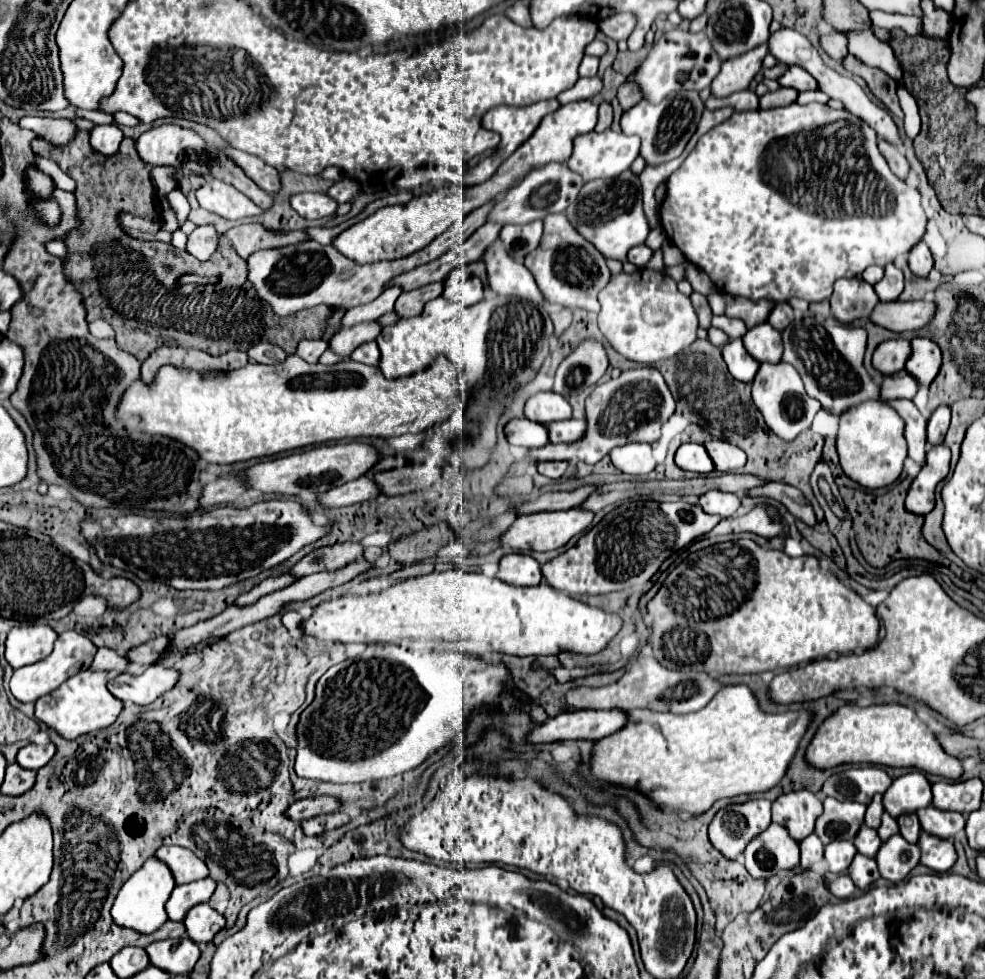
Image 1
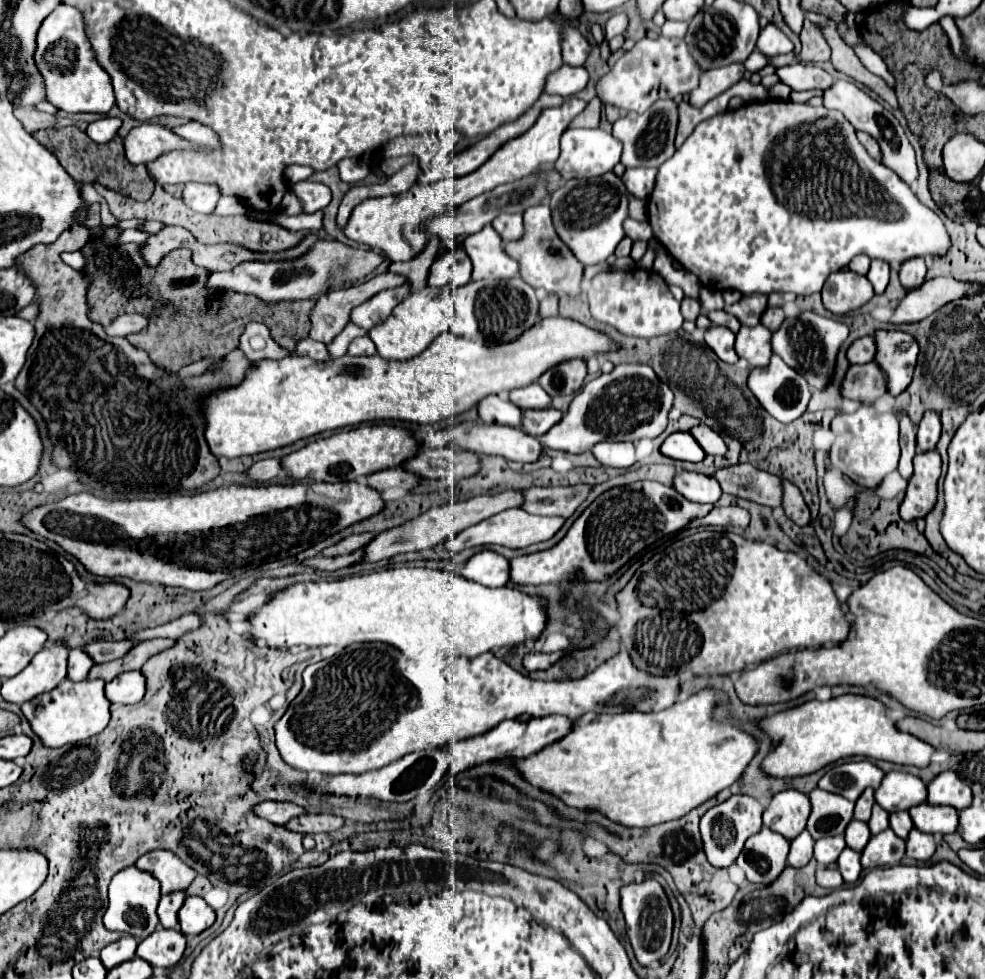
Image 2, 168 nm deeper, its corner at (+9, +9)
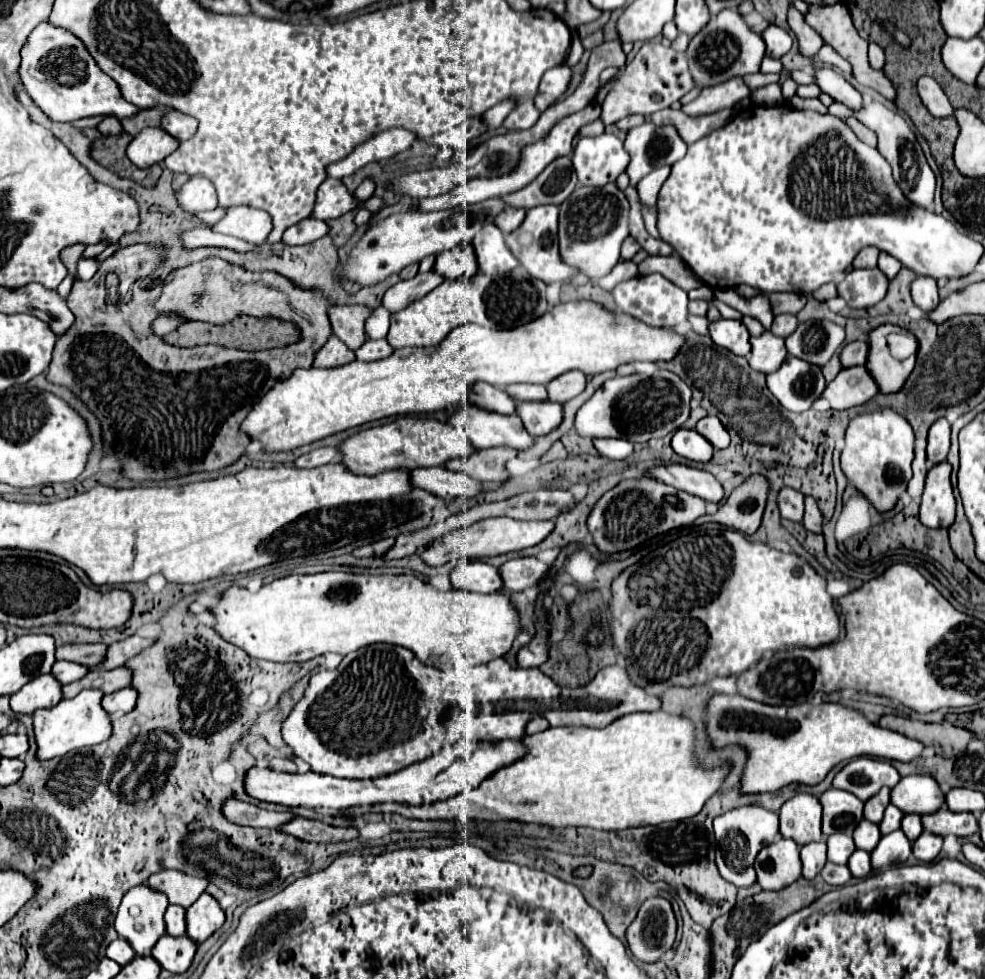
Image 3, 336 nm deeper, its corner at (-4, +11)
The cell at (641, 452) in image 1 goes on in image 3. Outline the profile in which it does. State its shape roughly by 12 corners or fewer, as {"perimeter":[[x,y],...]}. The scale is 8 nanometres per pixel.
{"perimeter":[[599,438],[593,444],[607,460],[633,454],[627,440]]}

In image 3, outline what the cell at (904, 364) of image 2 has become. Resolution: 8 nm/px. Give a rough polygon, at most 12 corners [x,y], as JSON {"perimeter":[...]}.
{"perimeter":[[885,324],[869,334],[865,364],[883,394],[905,386],[915,356],[891,356],[887,336],[905,330]]}

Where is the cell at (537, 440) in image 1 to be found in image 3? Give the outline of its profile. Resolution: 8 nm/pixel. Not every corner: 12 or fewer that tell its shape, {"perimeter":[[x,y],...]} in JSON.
{"perimeter":[[485,382],[473,386],[469,402],[497,414],[515,414],[515,400]]}

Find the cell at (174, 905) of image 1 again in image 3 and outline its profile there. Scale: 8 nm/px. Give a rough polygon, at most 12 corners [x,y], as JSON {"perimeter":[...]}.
{"perimeter":[[169,906],[165,912],[167,934],[185,934],[185,908]]}

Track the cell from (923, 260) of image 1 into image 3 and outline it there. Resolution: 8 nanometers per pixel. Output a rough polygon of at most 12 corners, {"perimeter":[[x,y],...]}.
{"perimeter":[[919,276],[911,284],[913,302],[929,312],[939,304],[937,280]]}

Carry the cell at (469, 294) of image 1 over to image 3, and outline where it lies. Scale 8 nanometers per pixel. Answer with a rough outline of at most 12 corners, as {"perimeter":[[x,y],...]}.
{"perimeter":[[469,242],[437,254],[443,278],[473,278],[477,256]]}

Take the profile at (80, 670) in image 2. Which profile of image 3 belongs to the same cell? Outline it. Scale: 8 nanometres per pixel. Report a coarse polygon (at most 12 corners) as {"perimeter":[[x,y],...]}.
{"perimeter":[[55,662],[55,678],[63,684],[75,682],[89,672],[77,662]]}

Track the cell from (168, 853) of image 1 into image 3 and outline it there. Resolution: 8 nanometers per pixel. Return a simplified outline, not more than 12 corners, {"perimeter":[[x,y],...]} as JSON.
{"perimeter":[[179,870],[151,874],[147,884],[171,904],[189,908],[207,888],[207,878]]}

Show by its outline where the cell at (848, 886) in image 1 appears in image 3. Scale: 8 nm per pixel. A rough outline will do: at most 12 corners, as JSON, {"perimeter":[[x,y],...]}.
{"perimeter":[[827,862],[821,876],[831,886],[845,886],[853,876],[847,866]]}

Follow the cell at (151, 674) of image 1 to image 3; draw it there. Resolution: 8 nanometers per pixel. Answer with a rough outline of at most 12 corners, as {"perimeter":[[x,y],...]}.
{"perimeter":[[133,686],[107,694],[103,708],[109,714],[131,712],[139,692]]}

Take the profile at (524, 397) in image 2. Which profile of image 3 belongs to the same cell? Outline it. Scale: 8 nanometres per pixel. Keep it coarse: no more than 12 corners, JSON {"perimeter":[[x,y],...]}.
{"perimeter":[[511,384],[505,392],[513,400],[543,402],[547,388],[539,384]]}

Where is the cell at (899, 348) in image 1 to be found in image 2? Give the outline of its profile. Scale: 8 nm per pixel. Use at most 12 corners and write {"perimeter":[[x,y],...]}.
{"perimeter":[[864,336],[852,342],[846,352],[850,364],[872,362],[874,338]]}

